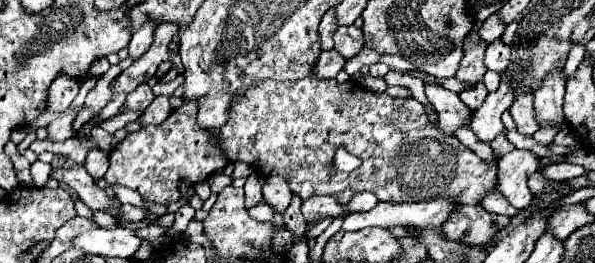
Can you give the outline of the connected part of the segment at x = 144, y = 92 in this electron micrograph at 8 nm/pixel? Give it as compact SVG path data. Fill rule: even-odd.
M144 82L144 84L140 84L132 94L128 94L128 98L126 98L126 102L124 102L124 108L126 108L126 110L146 110L152 100L154 100L152 88Z

